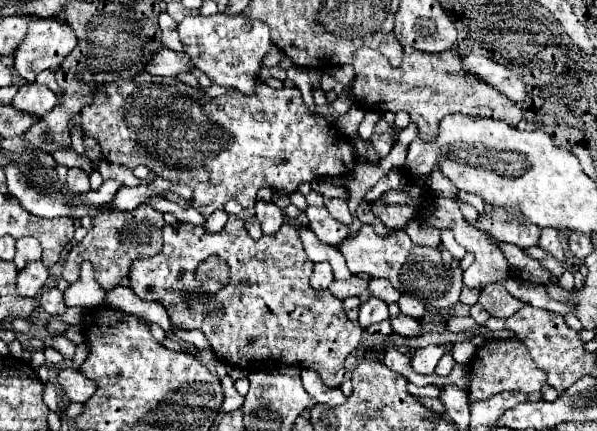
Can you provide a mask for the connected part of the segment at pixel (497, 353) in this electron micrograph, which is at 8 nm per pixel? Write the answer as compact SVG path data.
M487 342L483 348L477 350L475 358L471 360L471 388L469 388L469 402L475 398L489 398L499 392L539 392L545 384L545 374L533 364L529 350L521 342Z

